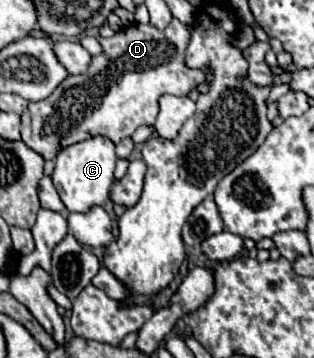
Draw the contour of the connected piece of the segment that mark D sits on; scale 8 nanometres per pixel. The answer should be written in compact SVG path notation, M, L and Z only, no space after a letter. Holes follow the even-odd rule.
M175 18L165 30L157 30L149 24L133 24L119 30L113 38L99 38L103 54L93 56L85 74L69 76L49 98L29 102L29 108L21 114L21 140L45 160L55 160L61 148L85 140L87 136L103 134L119 142L131 136L139 126L153 124L163 94L187 96L193 88L203 84L203 72L185 64L189 40L189 28ZM109 72L119 74L107 80Z

